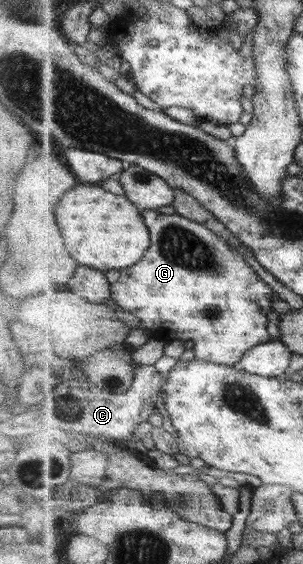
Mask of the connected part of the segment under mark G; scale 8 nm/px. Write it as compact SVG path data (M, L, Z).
M142 210L142 215L151 231L151 245L138 264L120 270L120 280L111 284L111 298L116 305L138 317L154 339L166 342L191 340L199 359L221 365L233 366L250 349L271 341L266 330L266 312L272 308L272 300L278 297L252 271L236 249L232 249L224 238L208 230L203 223L177 213L162 214L155 210Z

